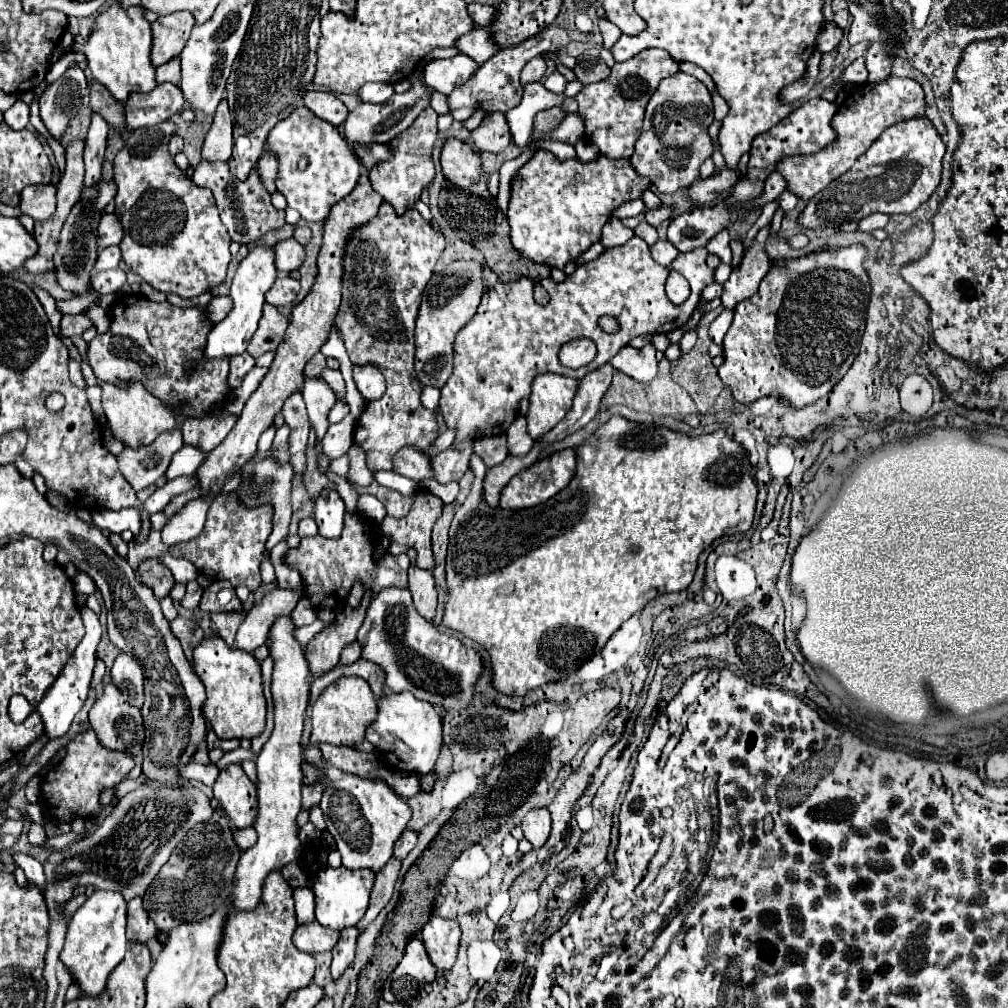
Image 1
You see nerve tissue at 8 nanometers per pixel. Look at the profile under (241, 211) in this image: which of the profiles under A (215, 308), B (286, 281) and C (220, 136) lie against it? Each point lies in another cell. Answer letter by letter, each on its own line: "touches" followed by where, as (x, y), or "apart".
A: apart
B: apart
C: touches (214, 161)

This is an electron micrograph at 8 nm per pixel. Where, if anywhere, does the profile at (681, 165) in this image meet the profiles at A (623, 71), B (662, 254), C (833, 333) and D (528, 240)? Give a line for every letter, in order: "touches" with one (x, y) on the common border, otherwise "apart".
A: touches (645, 110)
B: apart
C: apart
D: touches (638, 173)

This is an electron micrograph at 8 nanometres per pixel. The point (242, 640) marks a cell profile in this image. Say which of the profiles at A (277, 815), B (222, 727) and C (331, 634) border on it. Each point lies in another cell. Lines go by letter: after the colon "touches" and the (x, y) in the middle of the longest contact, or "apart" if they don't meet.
A: touches (273, 622)
B: touches (242, 650)
C: apart

